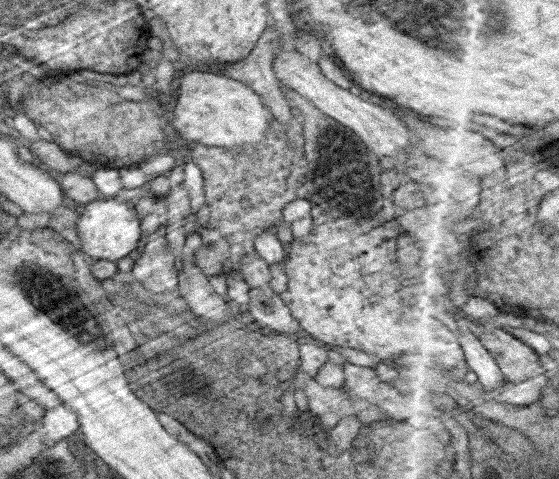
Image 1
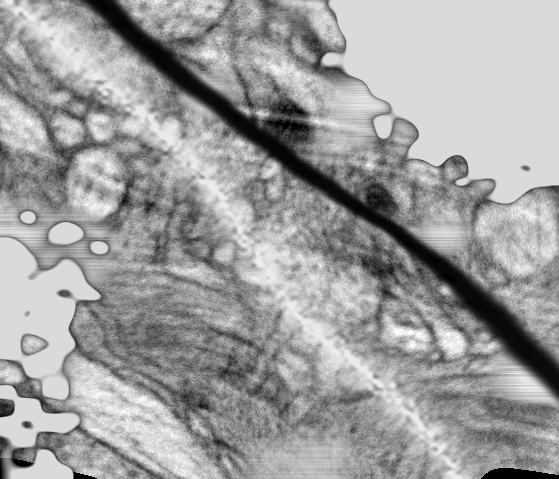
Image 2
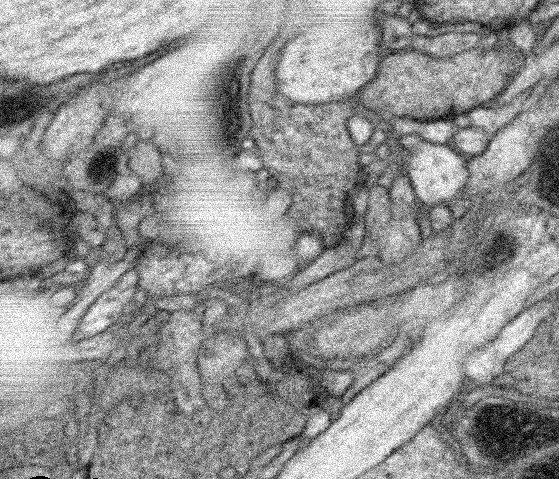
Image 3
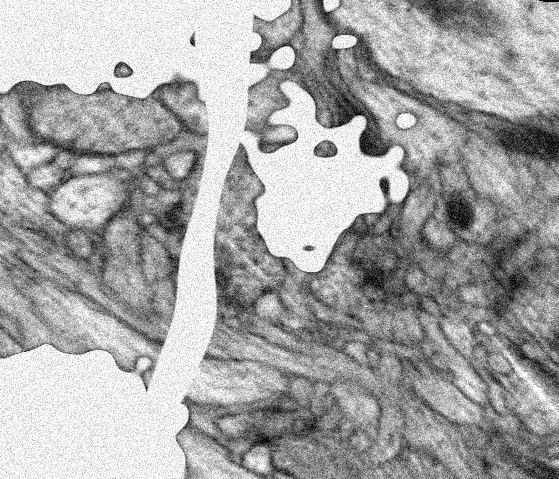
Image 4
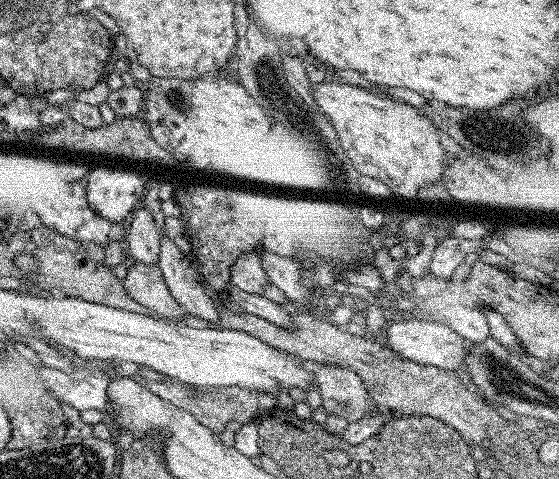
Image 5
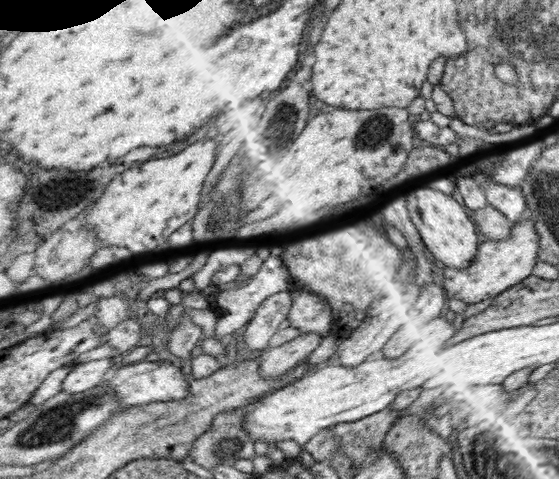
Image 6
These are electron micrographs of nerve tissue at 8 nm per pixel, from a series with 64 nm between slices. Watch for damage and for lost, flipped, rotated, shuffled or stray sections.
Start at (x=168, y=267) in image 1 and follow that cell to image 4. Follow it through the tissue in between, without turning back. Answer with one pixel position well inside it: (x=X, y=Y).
(x=125, y=279)

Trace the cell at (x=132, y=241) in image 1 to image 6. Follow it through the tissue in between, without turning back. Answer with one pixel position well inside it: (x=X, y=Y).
(x=445, y=229)

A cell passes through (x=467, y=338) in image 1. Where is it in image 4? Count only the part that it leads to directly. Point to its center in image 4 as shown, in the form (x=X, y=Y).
(x=458, y=329)

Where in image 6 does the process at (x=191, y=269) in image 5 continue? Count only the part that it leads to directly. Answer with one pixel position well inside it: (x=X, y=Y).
(x=386, y=313)

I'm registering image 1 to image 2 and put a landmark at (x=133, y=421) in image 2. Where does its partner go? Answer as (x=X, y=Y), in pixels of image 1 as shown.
(x=173, y=477)

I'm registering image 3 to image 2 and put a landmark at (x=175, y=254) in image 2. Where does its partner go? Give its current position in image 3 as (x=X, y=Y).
(x=354, y=240)

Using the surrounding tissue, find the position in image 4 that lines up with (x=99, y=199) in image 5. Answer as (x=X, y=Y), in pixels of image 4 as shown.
(x=66, y=208)

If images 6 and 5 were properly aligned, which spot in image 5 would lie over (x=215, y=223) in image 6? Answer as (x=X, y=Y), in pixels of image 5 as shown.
(x=331, y=178)

